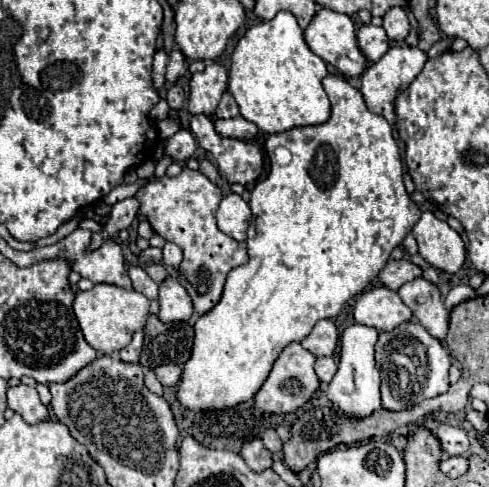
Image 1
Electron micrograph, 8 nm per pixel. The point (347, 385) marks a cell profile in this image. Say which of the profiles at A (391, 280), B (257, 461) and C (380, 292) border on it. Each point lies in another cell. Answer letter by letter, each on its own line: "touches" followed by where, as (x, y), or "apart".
A: apart
B: apart
C: touches (368, 325)

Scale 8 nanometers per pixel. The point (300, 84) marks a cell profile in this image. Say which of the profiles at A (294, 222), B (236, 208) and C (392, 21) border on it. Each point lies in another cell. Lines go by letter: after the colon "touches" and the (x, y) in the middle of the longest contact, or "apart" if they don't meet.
A: touches (317, 123)
B: apart
C: apart

